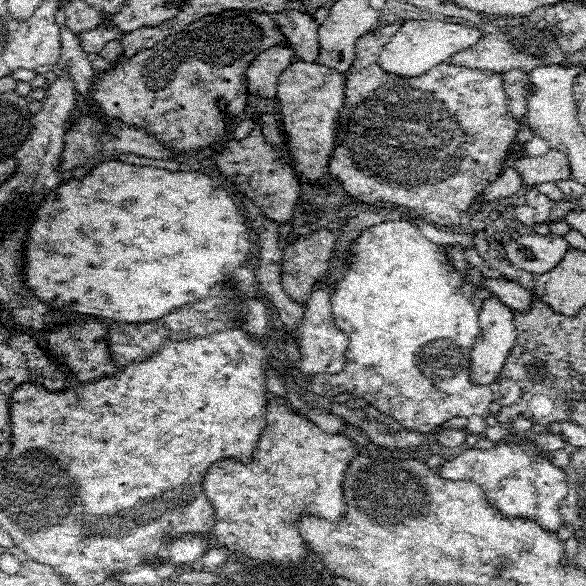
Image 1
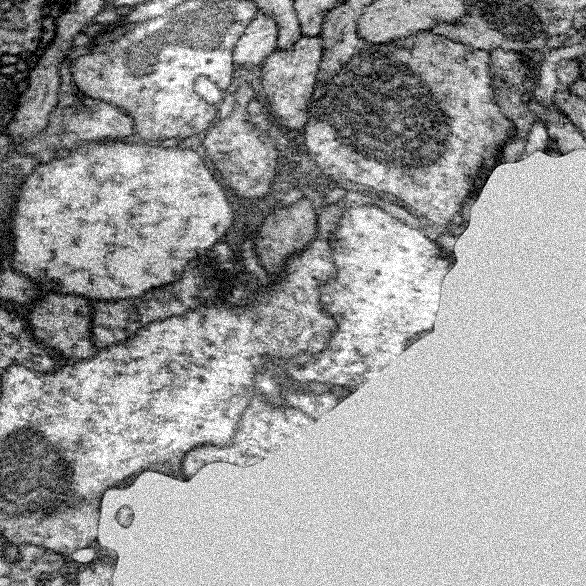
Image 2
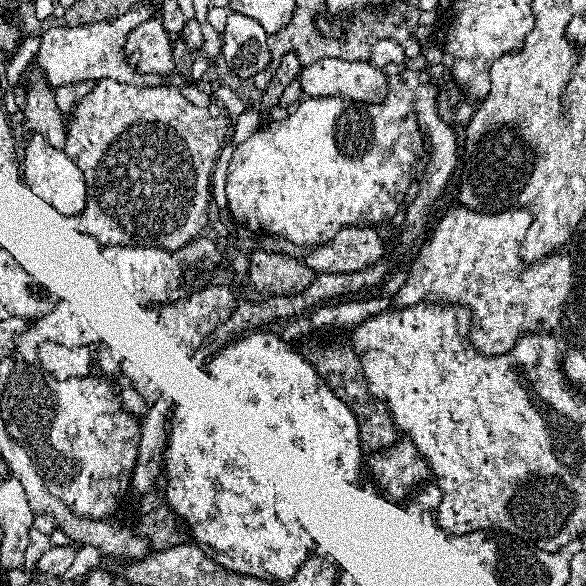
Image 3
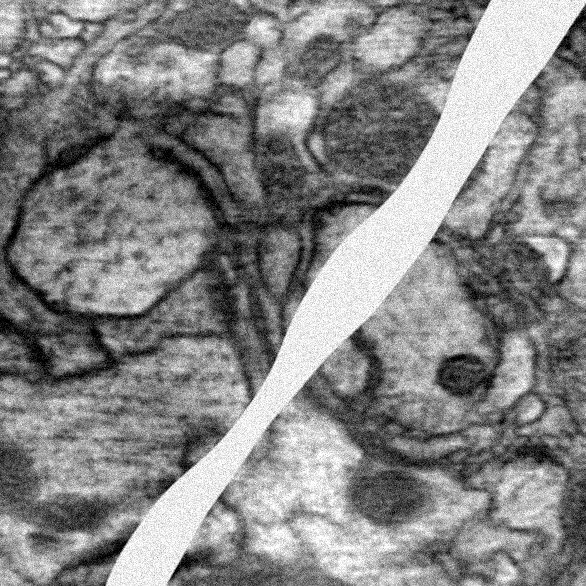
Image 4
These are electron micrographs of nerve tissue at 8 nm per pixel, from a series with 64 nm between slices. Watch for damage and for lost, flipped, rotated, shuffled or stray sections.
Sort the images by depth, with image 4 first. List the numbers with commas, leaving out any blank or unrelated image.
4, 3, 1, 2

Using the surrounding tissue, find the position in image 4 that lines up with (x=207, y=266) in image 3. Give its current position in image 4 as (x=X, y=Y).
(x=287, y=177)

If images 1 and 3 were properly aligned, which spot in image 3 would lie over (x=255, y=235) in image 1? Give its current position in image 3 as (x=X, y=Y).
(x=250, y=324)

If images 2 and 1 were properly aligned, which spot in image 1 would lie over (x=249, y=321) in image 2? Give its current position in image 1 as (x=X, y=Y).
(x=269, y=341)

